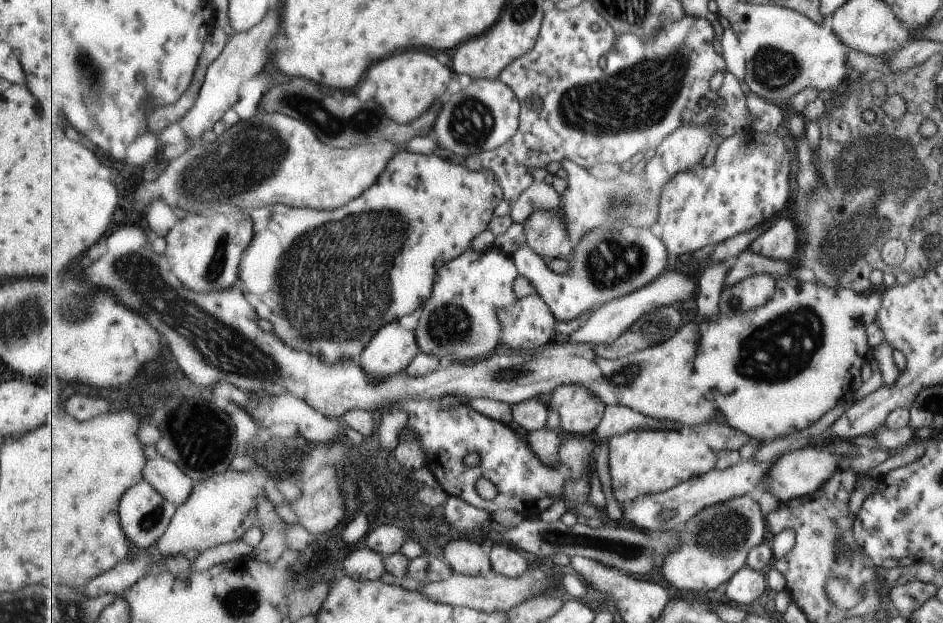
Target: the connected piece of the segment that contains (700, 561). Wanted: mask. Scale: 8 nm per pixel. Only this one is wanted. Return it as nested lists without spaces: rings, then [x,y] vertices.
[[[750,496],[704,509],[680,528],[683,545],[665,560],[662,572],[670,584],[686,592],[710,592],[730,582],[746,565],[752,550],[766,540],[768,520]]]

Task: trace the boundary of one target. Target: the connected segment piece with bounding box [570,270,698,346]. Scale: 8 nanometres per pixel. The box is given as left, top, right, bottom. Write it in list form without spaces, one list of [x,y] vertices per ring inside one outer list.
[[[668,270],[666,278],[658,278],[658,282],[651,282],[641,289],[628,293],[625,297],[617,298],[606,303],[596,310],[596,312],[582,325],[582,328],[575,332],[570,338],[574,343],[590,343],[611,345],[618,340],[627,330],[630,330],[643,316],[650,315],[658,309],[674,306],[680,300],[690,300],[694,298],[698,290],[698,284],[694,278],[680,270]]]

